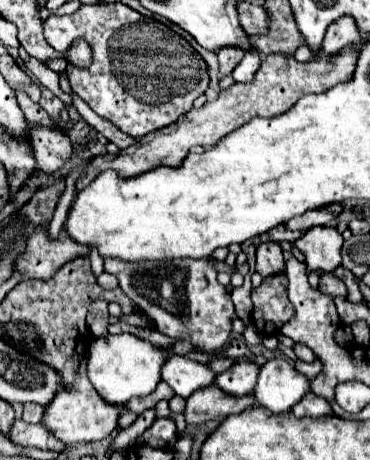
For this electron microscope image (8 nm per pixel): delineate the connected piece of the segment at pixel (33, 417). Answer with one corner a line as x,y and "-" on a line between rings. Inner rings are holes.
25,404
23,406
23,420
27,424
39,424
41,416
43,416
43,408
41,406
35,406
35,404

